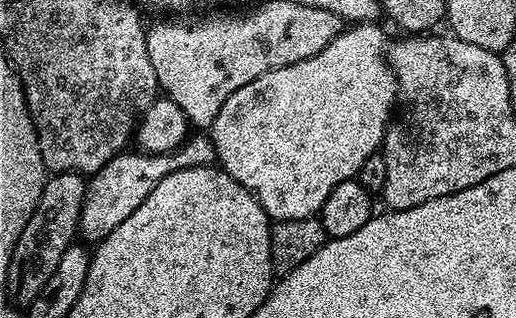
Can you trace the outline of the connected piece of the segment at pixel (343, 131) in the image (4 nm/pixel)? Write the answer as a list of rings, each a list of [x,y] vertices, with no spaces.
[[[377,22],[347,26],[342,34],[334,38],[332,45],[320,49],[316,57],[308,57],[308,61],[296,61],[296,65],[284,65],[284,69],[272,69],[256,77],[256,81],[248,81],[248,85],[244,85],[244,89],[236,89],[236,93],[232,93],[228,101],[224,101],[220,113],[216,113],[216,121],[210,124],[208,134],[214,143],[217,162],[223,171],[227,171],[237,183],[244,185],[244,189],[253,193],[256,201],[266,210],[271,220],[309,219],[317,216],[321,212],[324,201],[328,201],[328,193],[332,193],[336,185],[355,178],[360,165],[364,165],[364,161],[368,161],[368,157],[375,155],[381,148],[382,139],[386,135],[387,126],[391,122],[392,112],[396,107],[398,82],[394,79],[394,74],[390,72],[387,59],[388,38],[386,39],[385,33],[378,26]]]

